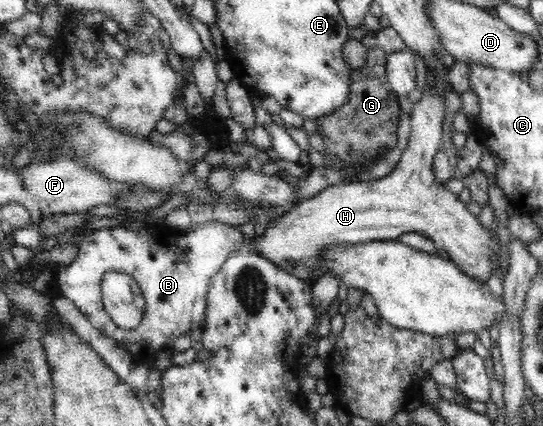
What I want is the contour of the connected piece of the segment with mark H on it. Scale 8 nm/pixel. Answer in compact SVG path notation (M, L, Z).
M428 87L424 89L424 95L418 103L414 105L412 109L411 117L411 134L409 136L409 142L403 151L401 158L395 168L392 171L385 175L383 178L378 178L378 181L342 181L341 183L336 183L331 186L327 186L322 190L322 193L318 193L312 198L301 200L296 206L290 209L290 211L284 213L281 218L277 219L277 222L274 223L272 227L269 227L269 230L264 230L261 234L255 234L254 237L251 238L254 243L254 248L258 248L258 252L262 253L262 256L266 257L270 261L273 261L280 269L284 269L288 273L299 277L302 280L309 280L312 283L316 281L316 277L320 277L322 272L316 272L318 269L318 258L319 252L323 251L323 248L330 248L331 243L344 243L346 246L358 246L360 243L370 243L370 242L379 242L386 240L398 240L402 234L410 233L410 232L418 232L419 234L424 234L427 238L430 238L432 241L436 243L436 247L438 249L442 249L446 255L448 255L448 259L451 259L459 268L462 268L464 272L469 274L470 277L482 279L482 281L487 282L492 275L496 275L496 277L500 278L500 241L498 240L498 236L492 233L490 228L484 227L482 223L480 223L480 219L478 216L472 214L467 208L466 204L462 202L456 194L452 194L449 190L449 187L441 184L436 180L434 172L433 172L433 161L435 155L439 152L441 148L441 137L442 137L442 123L444 120L444 111L445 111L445 101L444 93L442 91L430 91Z

